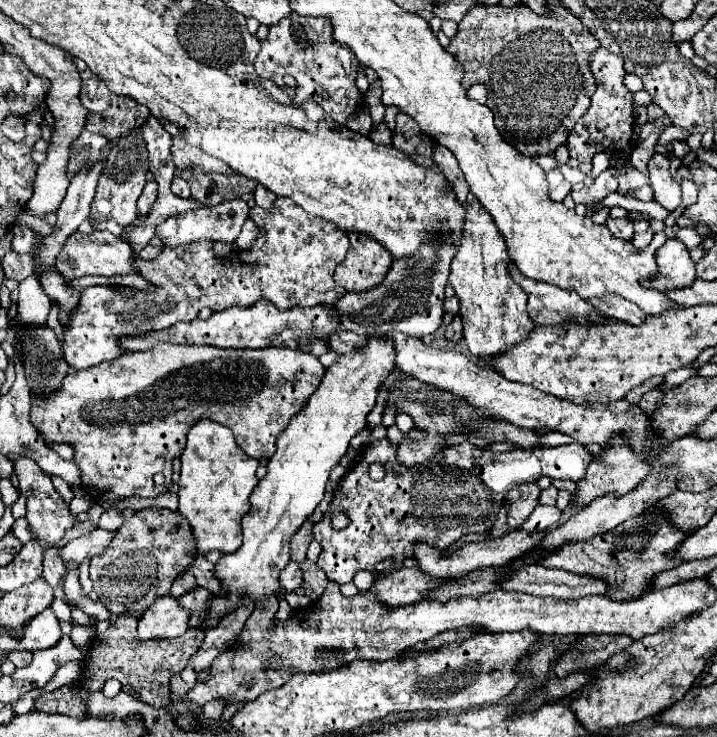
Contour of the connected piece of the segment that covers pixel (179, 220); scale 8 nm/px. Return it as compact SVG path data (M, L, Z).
M242 198L222 202L222 204L214 206L214 208L190 210L190 212L184 212L184 214L170 216L166 222L162 222L156 228L156 234L162 240L162 244L170 246L170 248L186 246L186 244L192 244L192 242L198 242L198 240L204 240L204 238L212 240L212 242L220 240L220 242L230 242L232 244L240 234L240 212L250 212L248 204Z

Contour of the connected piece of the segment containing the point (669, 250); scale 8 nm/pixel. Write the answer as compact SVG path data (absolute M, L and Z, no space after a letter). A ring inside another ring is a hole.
M668 238L656 252L658 276L656 280L642 280L646 288L656 290L678 290L686 288L696 280L696 264L692 262L688 248L678 238Z

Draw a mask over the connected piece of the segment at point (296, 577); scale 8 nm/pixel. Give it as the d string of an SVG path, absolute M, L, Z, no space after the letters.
M290 561L282 570L282 588L284 588L284 592L292 592L300 584L302 584L302 571L299 563Z

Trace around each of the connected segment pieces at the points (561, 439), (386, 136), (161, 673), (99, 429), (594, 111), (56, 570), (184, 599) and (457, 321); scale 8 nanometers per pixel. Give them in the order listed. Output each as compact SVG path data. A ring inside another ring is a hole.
M548 432L546 440L542 440L542 444L550 444L550 446L562 446L562 444L570 444L572 438L562 434L562 432Z
M384 122L378 124L376 128L372 128L368 136L370 136L376 144L390 144L390 128L388 128Z
M124 614L118 618L102 636L96 636L90 644L82 664L82 678L68 686L42 694L40 698L36 698L34 708L40 712L58 712L66 716L86 718L90 716L86 706L88 696L96 690L102 690L108 678L116 678L120 684L132 686L136 690L136 696L150 706L166 706L170 696L170 676L182 672L188 658L198 650L198 644L202 644L202 640L194 640L194 636L204 634L198 632L198 628L188 628L184 636L178 636L174 640L138 640L137 627L138 618L133 615Z
M156 344L146 352L124 352L120 358L96 364L86 370L68 372L62 386L46 396L32 396L30 422L46 444L66 442L74 448L74 462L82 474L82 488L96 504L110 504L116 498L140 496L156 498L172 484L172 460L186 444L190 424L200 418L222 422L234 432L236 444L252 458L270 458L276 438L288 428L294 412L300 412L308 396L324 376L320 360L302 350L262 348L262 350L224 350L214 346ZM162 474L164 484L156 486L152 476Z
M598 48L598 52L590 58L594 78L598 80L596 92L592 96L592 104L588 112L574 124L574 128L568 134L568 150L570 158L576 158L578 162L590 162L596 152L602 152L606 148L620 148L620 156L628 156L634 148L634 128L632 128L632 92L626 90L622 84L622 78L626 74L622 66L622 58Z
M50 548L50 552L46 552L42 578L56 590L56 588L64 588L64 574L66 574L66 566L62 564L62 560L58 560L58 548Z
M196 586L196 588L188 590L186 594L182 594L182 596L178 598L178 604L180 604L182 608L190 610L192 616L196 616L196 614L202 614L202 604L206 604L206 600L210 600L210 596L212 596L212 594L210 594L206 588Z
M454 316L452 322L446 328L446 338L452 342L460 342L462 340L462 318Z

